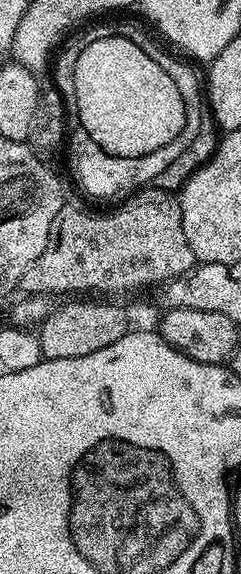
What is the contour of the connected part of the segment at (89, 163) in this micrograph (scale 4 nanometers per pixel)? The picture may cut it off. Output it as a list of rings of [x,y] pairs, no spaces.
[[[144,29],[136,33],[136,37],[140,37],[138,47],[144,45],[142,51],[146,51],[146,55],[150,55],[150,59],[154,59],[154,63],[158,63],[158,67],[162,67],[162,71],[166,71],[166,75],[170,75],[170,79],[174,79],[174,87],[178,87],[178,95],[182,95],[184,100],[184,126],[177,137],[170,139],[170,143],[166,143],[166,147],[149,149],[148,153],[141,157],[114,156],[114,154],[105,151],[102,147],[98,147],[98,143],[94,143],[92,134],[81,128],[73,128],[66,137],[68,169],[72,172],[77,187],[86,196],[97,197],[100,201],[113,200],[112,202],[115,202],[117,199],[123,199],[145,187],[151,186],[158,179],[158,175],[162,175],[162,171],[166,171],[166,167],[170,167],[170,163],[174,163],[174,159],[178,159],[178,155],[182,155],[182,151],[186,151],[186,147],[190,147],[190,143],[198,135],[198,123],[200,122],[198,107],[205,104],[206,101],[201,74],[199,77],[187,65],[187,63],[189,64],[187,60],[184,60],[185,62],[179,61],[175,57],[175,55],[177,56],[175,52],[169,51],[159,40],[154,41]]]

